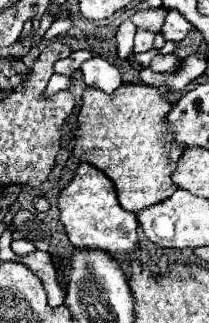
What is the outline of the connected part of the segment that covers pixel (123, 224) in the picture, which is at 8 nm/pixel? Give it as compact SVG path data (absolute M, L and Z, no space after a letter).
M79 165L71 183L59 195L61 221L69 235L69 241L77 249L101 249L111 257L121 257L135 253L139 249L137 243L137 215L125 211L117 203L115 187L109 177L93 165Z

